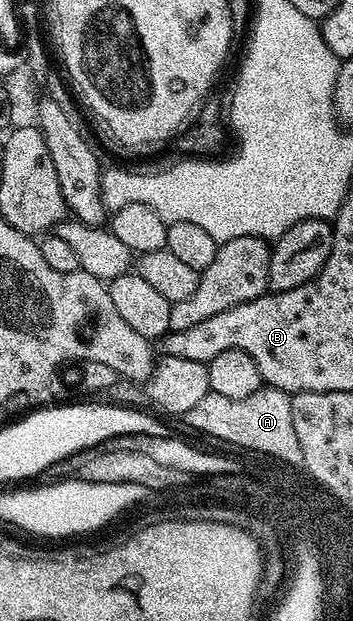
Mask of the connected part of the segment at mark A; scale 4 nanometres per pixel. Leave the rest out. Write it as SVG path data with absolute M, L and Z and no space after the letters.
M263 385L259 391L252 393L252 397L243 397L240 401L220 397L220 393L211 391L192 409L188 409L184 423L210 439L219 439L246 451L259 451L262 454L259 456L269 457L288 467L302 467L304 453L296 438L296 425L292 425L292 396L288 391Z

